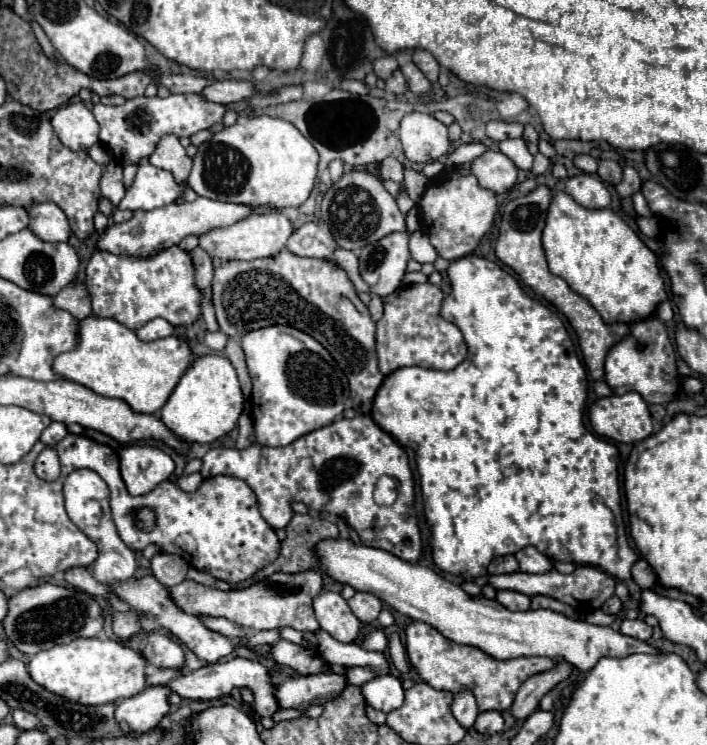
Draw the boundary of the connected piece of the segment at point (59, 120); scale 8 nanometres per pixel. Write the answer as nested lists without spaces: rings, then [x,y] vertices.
[[[68,103],[50,119],[62,145],[82,151],[98,143],[98,123],[84,103]]]

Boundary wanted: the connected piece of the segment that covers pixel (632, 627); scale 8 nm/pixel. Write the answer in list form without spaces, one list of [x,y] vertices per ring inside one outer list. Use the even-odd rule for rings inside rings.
[[[624,619],[620,625],[620,633],[636,637],[640,641],[648,641],[652,637],[652,627],[646,625],[642,619]]]

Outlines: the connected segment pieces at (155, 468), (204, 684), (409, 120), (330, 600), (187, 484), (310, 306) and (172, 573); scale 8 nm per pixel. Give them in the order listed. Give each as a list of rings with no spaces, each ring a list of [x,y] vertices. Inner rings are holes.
[[[126,445],[120,451],[120,473],[130,495],[144,495],[166,481],[174,461],[158,447]]]
[[[230,659],[226,663],[210,663],[202,669],[190,671],[184,677],[178,677],[168,683],[172,691],[176,691],[184,699],[196,699],[196,701],[212,701],[230,695],[232,689],[244,689],[248,687],[254,695],[254,711],[260,717],[272,717],[278,711],[278,699],[276,699],[276,687],[272,683],[270,671],[260,661],[248,661],[248,659]]]
[[[408,113],[400,121],[400,141],[406,159],[412,163],[430,163],[444,157],[450,149],[446,125],[428,113]]]
[[[324,591],[314,599],[314,613],[320,629],[330,633],[340,643],[354,643],[360,635],[362,623],[350,611],[346,599],[340,593]]]
[[[192,473],[192,475],[184,475],[178,479],[178,487],[182,491],[188,491],[188,493],[194,493],[194,489],[198,489],[198,485],[202,483],[202,475],[200,473]]]
[[[286,249],[278,257],[224,261],[214,271],[212,303],[222,333],[230,337],[278,323],[296,327],[320,341],[346,373],[354,409],[364,415],[370,413],[374,395],[384,379],[376,357],[376,325],[350,277],[336,261],[298,257]]]
[[[156,553],[150,559],[150,569],[158,581],[172,587],[172,585],[178,585],[184,581],[186,571],[188,571],[188,563],[184,559],[170,555],[170,553]]]

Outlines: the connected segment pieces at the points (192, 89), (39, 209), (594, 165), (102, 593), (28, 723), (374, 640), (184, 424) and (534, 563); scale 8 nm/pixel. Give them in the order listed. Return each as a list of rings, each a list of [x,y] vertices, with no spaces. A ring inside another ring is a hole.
[[[160,75],[158,83],[166,85],[172,93],[200,93],[206,85],[212,85],[214,79],[194,75]]]
[[[38,203],[28,209],[30,215],[30,229],[34,231],[36,237],[42,241],[58,243],[58,241],[68,241],[70,237],[70,221],[62,209],[54,203]]]
[[[576,155],[574,165],[578,169],[582,169],[584,173],[596,173],[598,171],[598,161],[594,157],[590,157],[590,155]]]
[[[70,567],[66,573],[64,573],[64,579],[74,585],[76,589],[82,589],[90,595],[96,595],[96,597],[106,597],[110,595],[110,587],[104,585],[104,583],[98,583],[92,573],[86,569],[86,567]]]
[[[14,709],[12,711],[12,719],[14,719],[14,723],[16,723],[16,727],[20,727],[20,729],[34,729],[34,727],[38,727],[38,719],[32,715],[32,713],[28,713],[28,711],[24,711],[24,709]]]
[[[378,629],[378,631],[372,631],[366,639],[364,639],[364,643],[362,643],[362,647],[364,649],[370,649],[370,651],[384,651],[386,649],[386,635]]]
[[[200,355],[178,381],[176,389],[160,411],[160,419],[174,435],[184,441],[212,443],[214,439],[224,437],[238,425],[242,407],[244,397],[232,363],[222,355]]]
[[[532,545],[520,549],[514,557],[520,563],[520,571],[526,571],[526,573],[544,573],[544,571],[552,569],[550,559],[542,553],[538,553],[538,549],[534,549]]]

